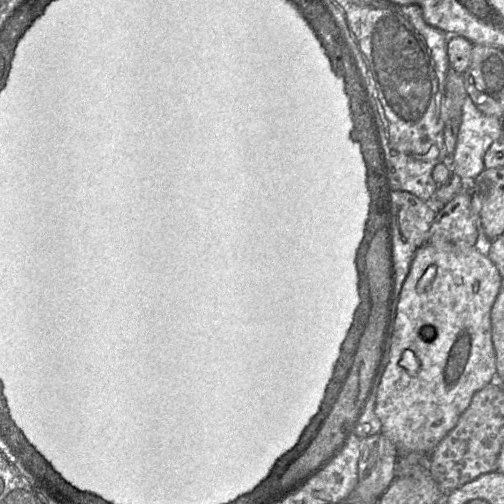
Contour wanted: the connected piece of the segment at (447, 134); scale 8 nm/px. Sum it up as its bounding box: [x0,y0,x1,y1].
[444,65,468,159]

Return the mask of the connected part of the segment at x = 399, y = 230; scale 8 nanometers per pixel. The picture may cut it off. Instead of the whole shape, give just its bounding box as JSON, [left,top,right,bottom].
[392,191,436,314]

